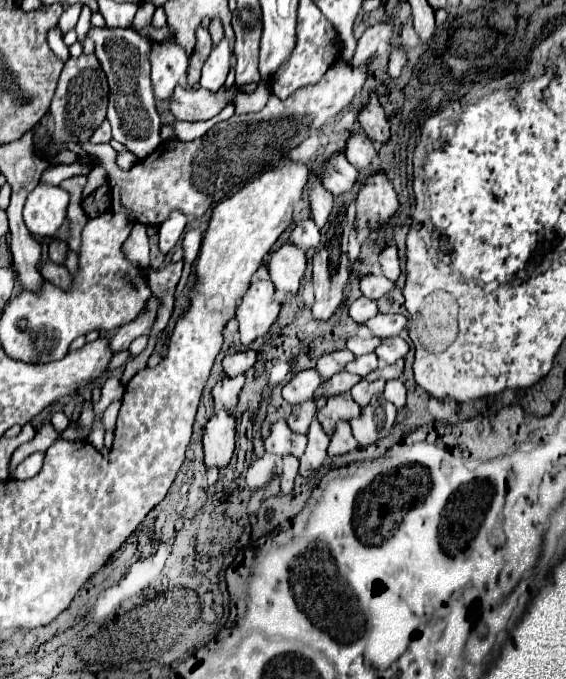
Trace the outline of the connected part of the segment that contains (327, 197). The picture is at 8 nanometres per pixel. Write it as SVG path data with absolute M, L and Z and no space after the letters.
M314 185L310 189L310 203L312 203L312 219L314 219L314 223L320 229L324 229L330 223L332 211L336 207L336 199L322 185Z

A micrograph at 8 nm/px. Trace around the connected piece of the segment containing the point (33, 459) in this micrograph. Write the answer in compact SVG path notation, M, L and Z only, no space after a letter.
M32 453L28 459L24 459L18 465L18 469L14 471L14 479L30 479L30 477L38 475L44 465L44 455L46 453Z

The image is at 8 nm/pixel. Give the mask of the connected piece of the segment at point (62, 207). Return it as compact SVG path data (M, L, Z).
M38 185L24 205L24 223L38 237L52 237L68 219L68 191L60 187Z

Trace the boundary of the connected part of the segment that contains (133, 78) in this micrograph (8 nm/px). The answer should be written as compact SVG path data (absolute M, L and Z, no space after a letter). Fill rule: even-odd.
M90 27L88 35L96 43L96 57L110 83L108 121L116 141L124 143L138 159L148 157L160 145L160 117L150 83L150 53L154 41L130 27Z

